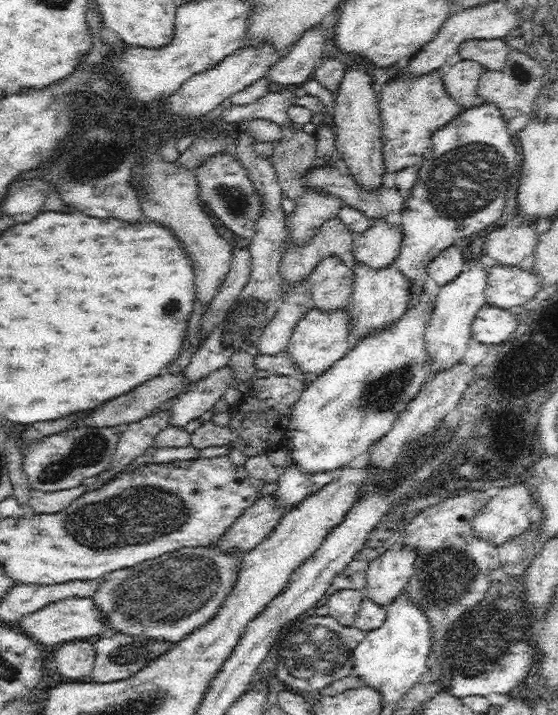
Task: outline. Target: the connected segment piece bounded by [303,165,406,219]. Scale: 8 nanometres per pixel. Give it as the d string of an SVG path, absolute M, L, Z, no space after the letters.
M312 167L303 176L303 183L305 186L311 186L311 188L317 188L320 192L325 194L331 194L336 198L342 200L346 206L352 206L356 210L363 212L368 218L382 218L390 212L401 212L405 205L405 195L403 195L395 186L392 188L386 188L386 186L380 186L380 188L374 188L374 190L366 190L361 184L357 184L355 178L351 174L342 174L336 167Z

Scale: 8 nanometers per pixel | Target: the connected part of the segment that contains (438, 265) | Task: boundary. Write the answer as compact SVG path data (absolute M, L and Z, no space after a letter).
M452 245L434 257L434 260L426 266L426 273L440 287L443 287L462 272L463 266L462 252L455 245Z

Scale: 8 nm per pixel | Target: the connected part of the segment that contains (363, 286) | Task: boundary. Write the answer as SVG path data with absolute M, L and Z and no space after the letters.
M355 264L353 267L354 284L351 294L351 342L354 343L374 330L384 330L392 326L409 308L413 292L410 281L393 264L374 270L365 264Z

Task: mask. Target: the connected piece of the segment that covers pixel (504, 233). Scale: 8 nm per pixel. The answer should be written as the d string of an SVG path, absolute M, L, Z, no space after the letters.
M525 218L494 228L485 237L482 253L491 263L531 270L538 242L536 229L536 223Z

